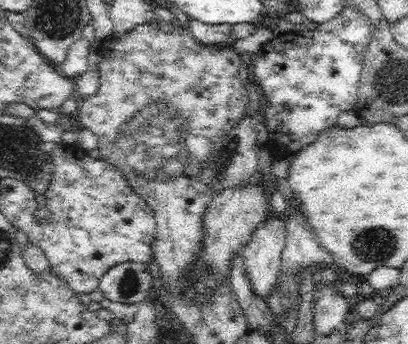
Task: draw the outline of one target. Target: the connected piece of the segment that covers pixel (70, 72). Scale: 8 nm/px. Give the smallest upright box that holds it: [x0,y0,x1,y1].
[56,18,95,77]

